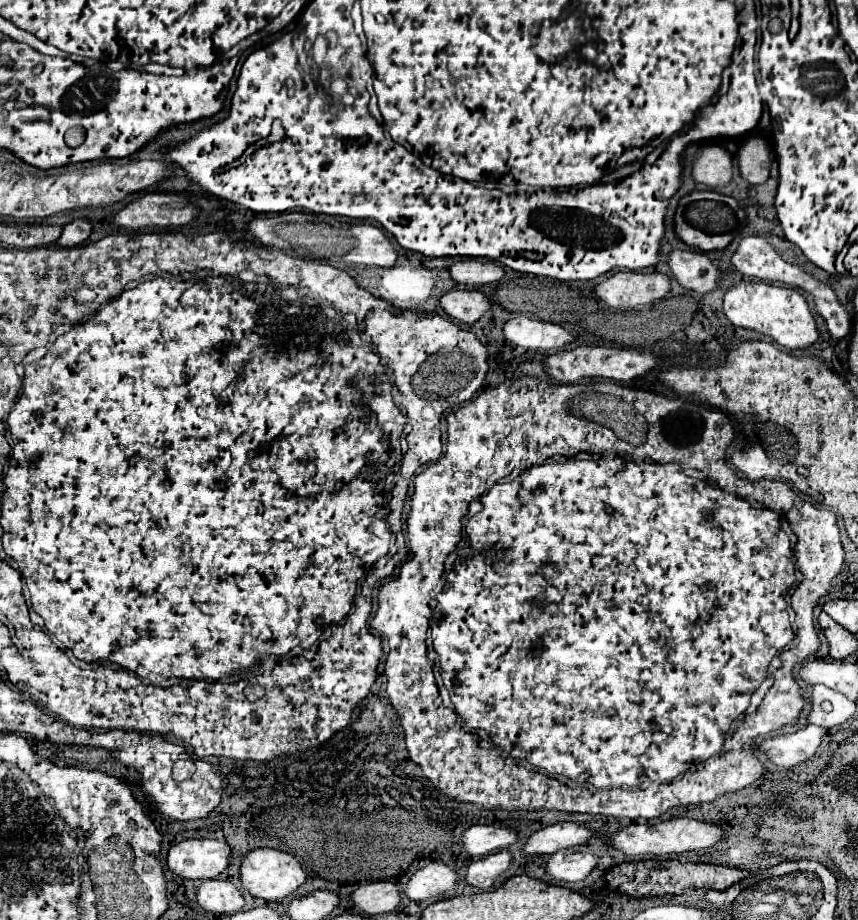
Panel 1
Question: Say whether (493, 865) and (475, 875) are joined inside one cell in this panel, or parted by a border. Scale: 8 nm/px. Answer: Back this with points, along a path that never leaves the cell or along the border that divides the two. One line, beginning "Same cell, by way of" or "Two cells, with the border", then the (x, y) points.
Same cell, by way of (482, 869)

